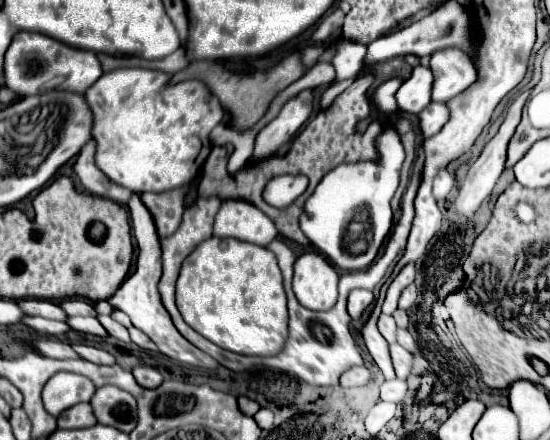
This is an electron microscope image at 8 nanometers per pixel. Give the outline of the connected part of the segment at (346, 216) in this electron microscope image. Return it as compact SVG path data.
M394 127L384 129L384 133L382 133L382 137L380 137L380 141L378 141L378 149L380 149L380 159L378 159L378 161L372 161L372 163L370 163L370 161L360 161L360 163L356 163L356 165L338 165L336 169L332 169L330 173L326 173L324 179L320 181L320 185L316 187L316 191L314 191L314 193L308 197L308 201L304 203L304 211L302 211L302 215L300 215L300 229L302 229L304 235L312 241L312 245L318 247L318 251L320 251L320 247L324 245L324 225L332 225L332 227L330 227L330 247L322 247L322 253L324 253L336 267L340 267L342 271L362 271L362 269L366 269L366 267L374 261L374 257L378 255L378 249L382 247L384 239L386 239L388 233L390 233L390 225L392 225L390 201L392 201L392 197L394 197L394 193L396 193L396 189L398 189L398 183L400 183L400 169L402 169L402 163L404 163L404 147L402 147L400 135L396 133Z

